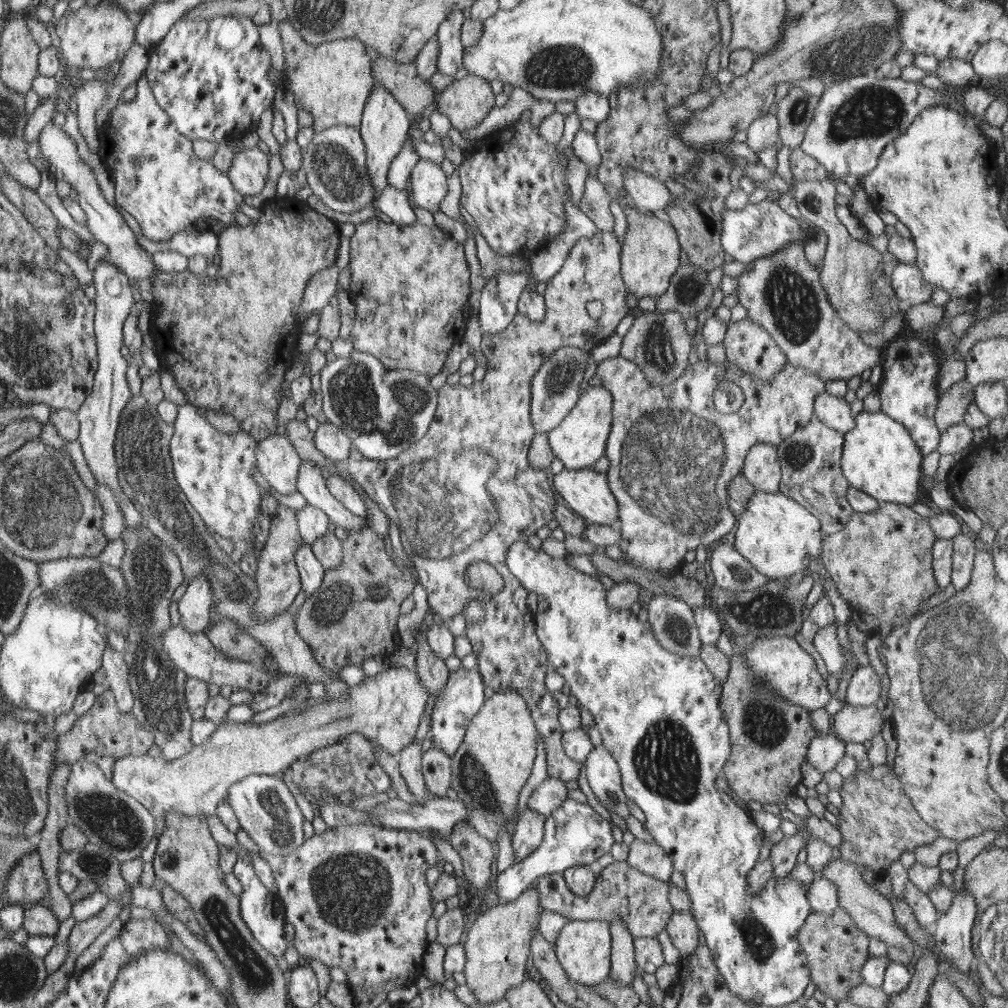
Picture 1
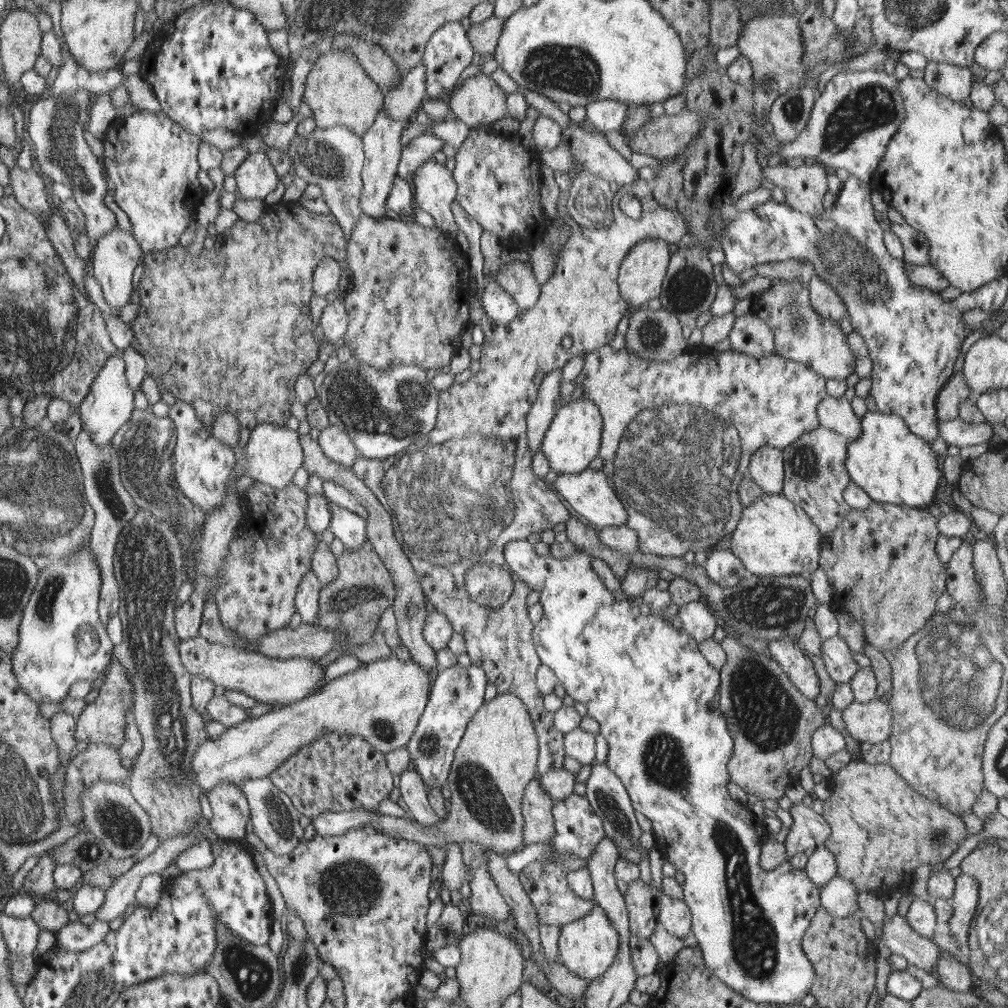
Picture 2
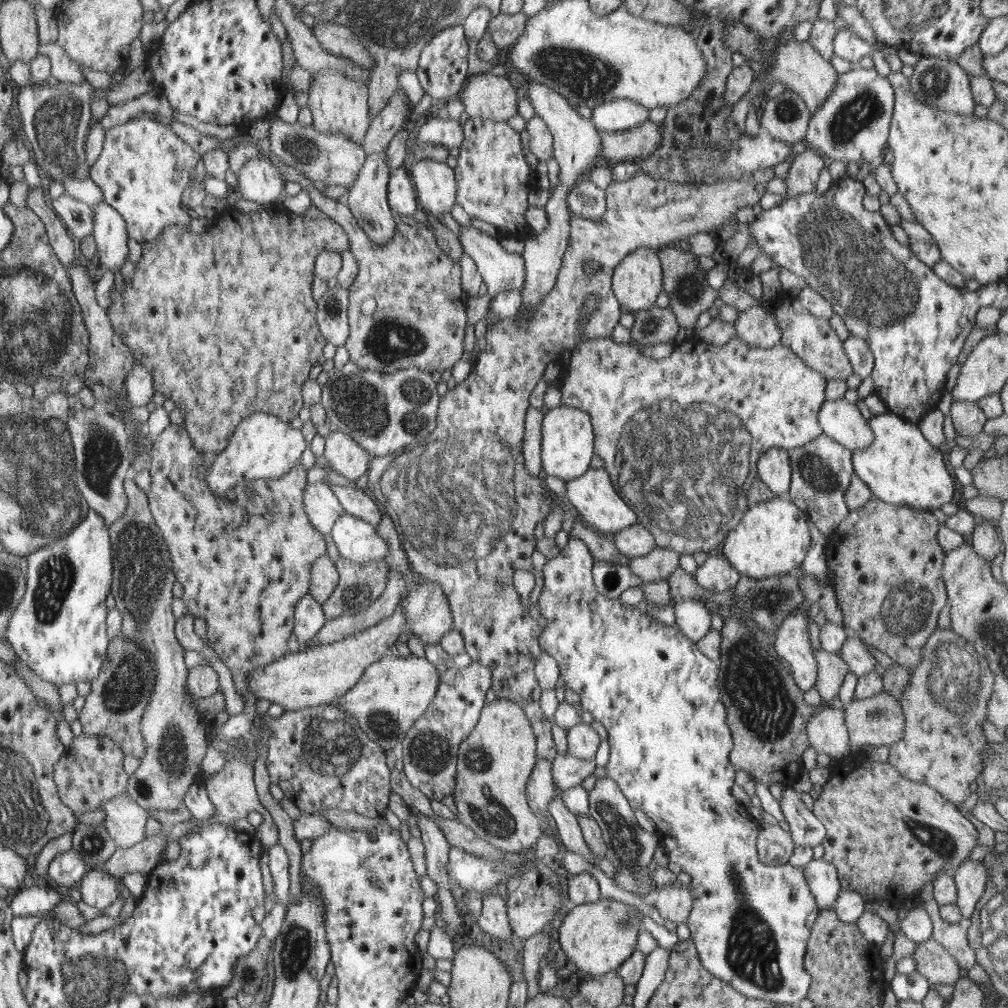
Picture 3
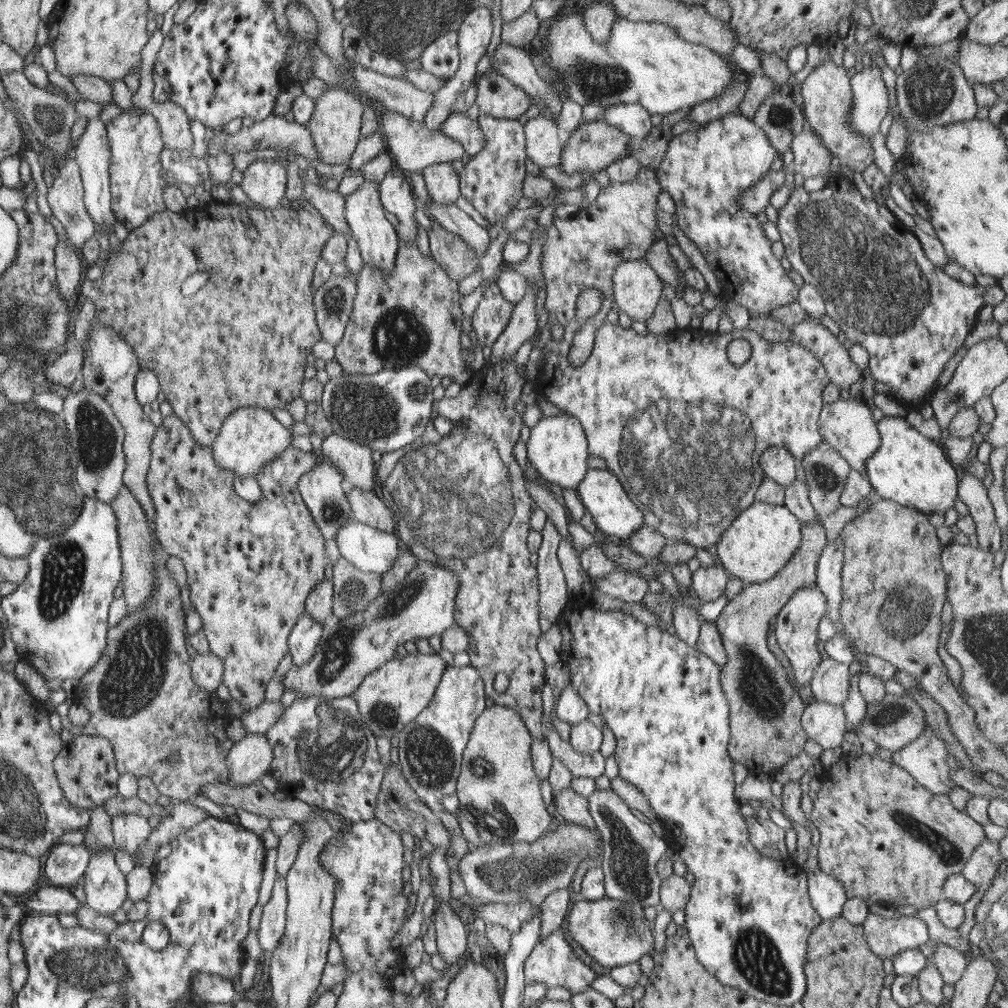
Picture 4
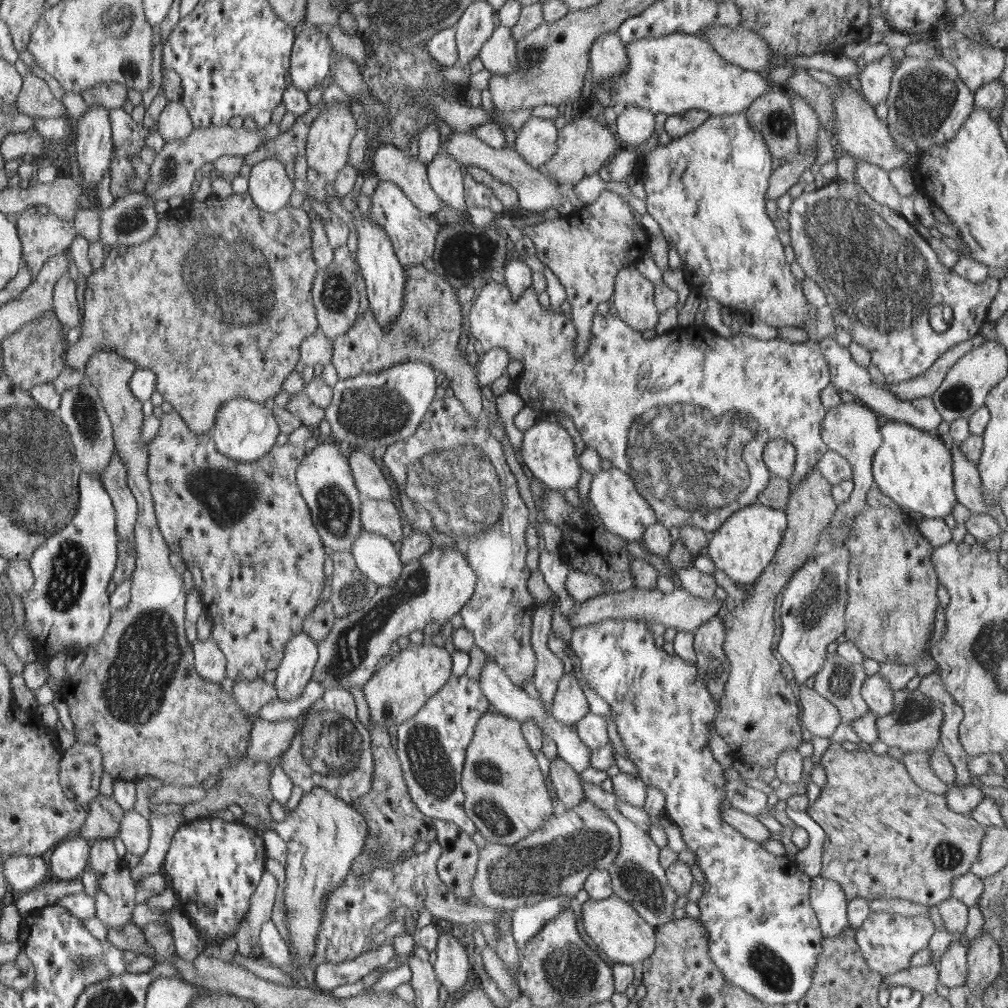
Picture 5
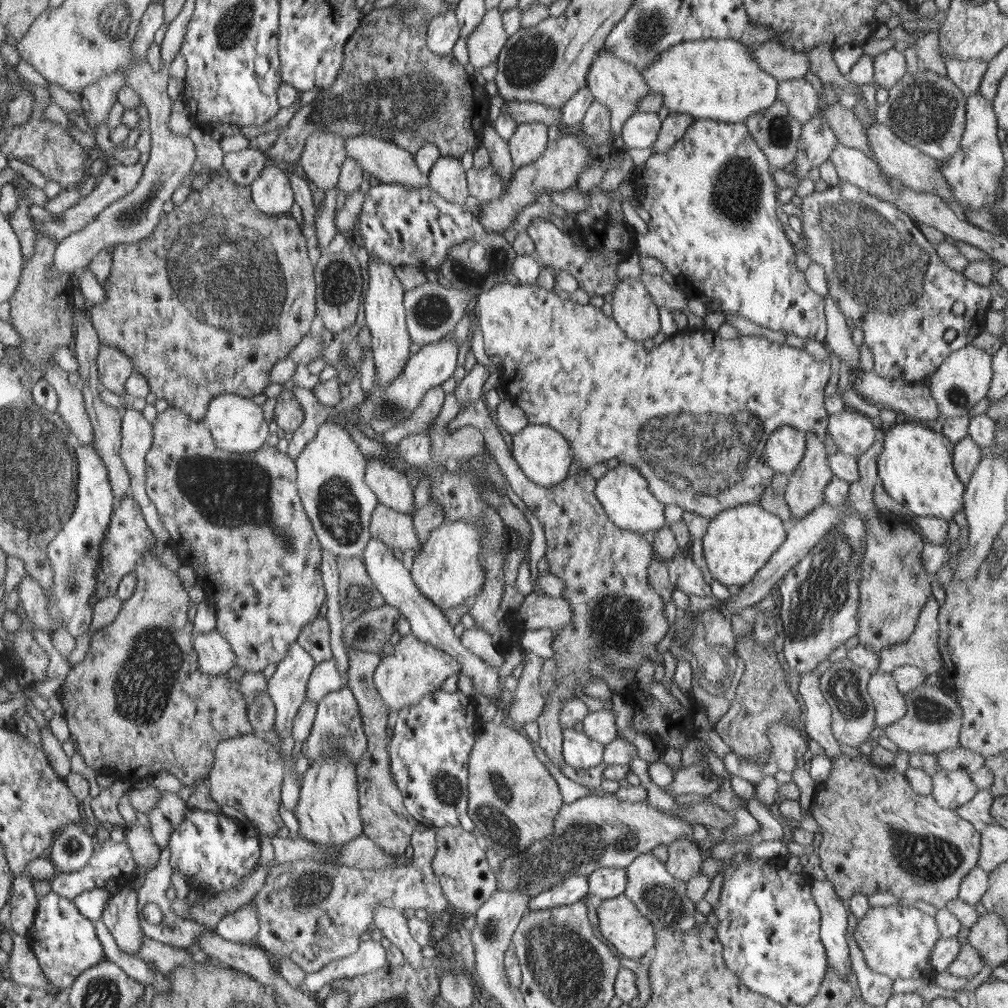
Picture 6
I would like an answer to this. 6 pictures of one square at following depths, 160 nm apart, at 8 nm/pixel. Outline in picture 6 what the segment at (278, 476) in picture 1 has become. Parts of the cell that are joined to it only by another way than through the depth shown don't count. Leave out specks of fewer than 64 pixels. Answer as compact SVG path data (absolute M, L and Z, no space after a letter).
M221 394L213 397L201 422L208 428L212 442L222 451L231 453L255 452L260 449L267 438L267 422L263 411L251 399L234 395Z

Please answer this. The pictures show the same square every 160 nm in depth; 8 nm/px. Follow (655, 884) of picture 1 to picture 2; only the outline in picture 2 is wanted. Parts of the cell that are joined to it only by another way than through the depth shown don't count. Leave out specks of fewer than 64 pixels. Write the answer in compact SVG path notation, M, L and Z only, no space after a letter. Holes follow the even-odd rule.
M547 860L529 862L518 873L518 879L527 898L529 898L530 904L535 908L535 916L537 916L539 925L546 924L560 927L589 915L591 909L596 906L593 899L585 900L576 896L569 888L566 873L558 864L553 862ZM639 876L626 884L623 892L631 935L647 939L659 924L657 920L660 890L655 886L644 885Z

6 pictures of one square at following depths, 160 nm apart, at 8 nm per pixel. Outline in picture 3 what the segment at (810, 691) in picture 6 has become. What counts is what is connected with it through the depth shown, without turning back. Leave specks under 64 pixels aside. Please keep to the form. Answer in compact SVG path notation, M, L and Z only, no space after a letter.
M822 703L809 717L806 735L809 746L814 748L817 754L841 758L850 755L852 750L848 742L843 711L825 703Z

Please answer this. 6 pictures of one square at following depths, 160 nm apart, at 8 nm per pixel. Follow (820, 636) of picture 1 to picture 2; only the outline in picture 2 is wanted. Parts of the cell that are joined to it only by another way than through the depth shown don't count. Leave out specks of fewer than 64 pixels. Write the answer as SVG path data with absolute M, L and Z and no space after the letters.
M835 634L820 642L820 657L829 678L836 683L847 683L860 667L851 658L846 642Z

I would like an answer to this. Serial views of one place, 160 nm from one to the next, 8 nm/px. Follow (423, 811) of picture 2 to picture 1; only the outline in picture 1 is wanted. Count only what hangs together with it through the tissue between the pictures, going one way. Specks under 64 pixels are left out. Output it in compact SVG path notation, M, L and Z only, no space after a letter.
M414 739L396 755L399 774L405 782L405 788L417 800L419 806L428 800L427 795L425 795L426 787L420 767L423 753L421 751L421 741Z

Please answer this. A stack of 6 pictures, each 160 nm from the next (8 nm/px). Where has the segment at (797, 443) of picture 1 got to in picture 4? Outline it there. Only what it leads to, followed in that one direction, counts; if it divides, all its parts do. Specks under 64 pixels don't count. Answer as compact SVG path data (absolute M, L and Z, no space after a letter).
M823 439L800 460L806 484L808 501L823 519L839 508L839 495L846 483L850 466L830 444Z

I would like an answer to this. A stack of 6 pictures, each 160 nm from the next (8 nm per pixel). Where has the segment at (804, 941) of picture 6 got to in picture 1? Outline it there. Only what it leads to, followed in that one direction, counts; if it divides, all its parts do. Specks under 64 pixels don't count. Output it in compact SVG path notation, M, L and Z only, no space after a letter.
M514 542L506 550L505 566L508 566L509 572L515 575L517 580L524 586L525 590L540 594L547 598L549 605L547 611L536 612L536 634L541 644L546 650L546 657L549 659L551 670L559 673L564 678L564 684L569 686L570 694L576 698L576 702L584 706L593 716L594 726L597 728L602 745L613 754L616 759L617 767L620 770L620 786L623 788L624 796L629 799L645 815L644 828L653 838L653 841L659 845L665 854L671 859L673 870L678 870L685 882L687 896L691 903L689 912L696 922L699 932L703 933L709 952L712 954L714 965L719 974L724 978L728 991L737 998L747 1003L763 1005L765 1007L776 1007L799 1002L805 986L810 982L810 970L806 961L806 954L801 950L797 940L797 933L802 922L811 912L807 897L805 897L806 885L797 883L788 876L781 879L770 879L765 886L751 894L746 888L746 874L753 868L759 848L762 846L763 835L757 829L749 813L744 812L735 805L733 800L723 792L717 792L715 780L722 774L722 768L725 765L729 754L728 726L722 715L719 706L720 690L722 685L713 678L713 675L707 670L704 662L698 656L679 656L673 654L659 646L659 643L653 638L652 630L648 621L640 622L637 617L631 615L629 607L625 609L611 609L605 602L606 584L603 578L587 575L567 566L564 559L552 559L551 556L543 553L539 549L529 547L527 542Z

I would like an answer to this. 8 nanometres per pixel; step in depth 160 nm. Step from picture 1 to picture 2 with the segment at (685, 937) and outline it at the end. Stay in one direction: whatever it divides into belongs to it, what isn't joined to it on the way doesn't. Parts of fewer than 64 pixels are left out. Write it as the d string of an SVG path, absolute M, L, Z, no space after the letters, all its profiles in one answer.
M664 895L657 900L657 920L659 924L673 936L684 939L690 933L690 911L683 900L676 900Z

